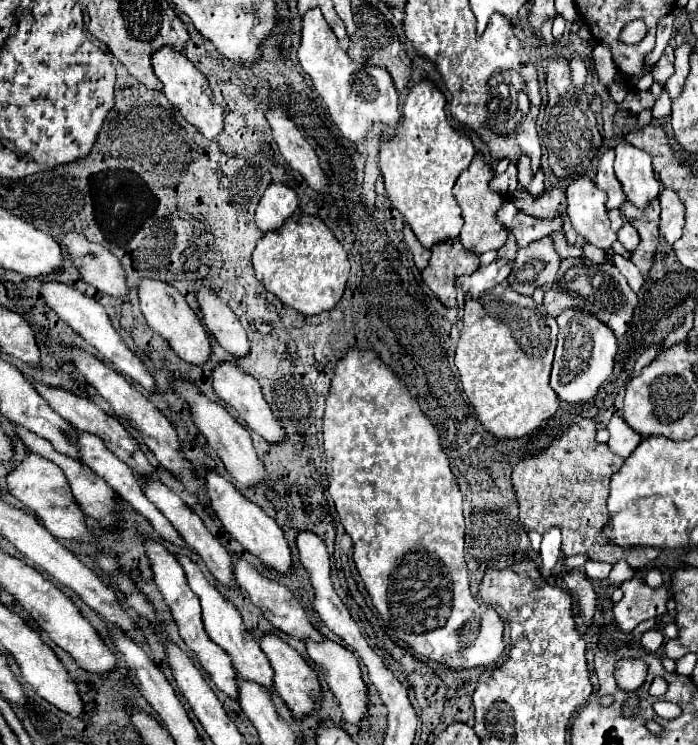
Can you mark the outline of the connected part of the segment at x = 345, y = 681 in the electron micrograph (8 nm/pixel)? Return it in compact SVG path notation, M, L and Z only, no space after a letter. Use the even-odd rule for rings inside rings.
M321 636L319 642L305 640L305 646L307 646L309 658L321 668L325 682L329 684L329 688L335 694L335 698L339 700L339 704L343 708L345 722L359 722L365 716L365 710L367 710L367 688L365 688L365 684L361 680L361 670L357 666L355 654L349 648L329 640L327 636Z

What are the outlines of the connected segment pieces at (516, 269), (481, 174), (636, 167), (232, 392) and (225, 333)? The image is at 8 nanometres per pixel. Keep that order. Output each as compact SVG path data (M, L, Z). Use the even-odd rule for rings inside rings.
M545 236L531 242L527 248L517 250L507 284L515 292L531 296L537 288L553 284L559 264L561 258L553 248L553 240Z
M477 154L473 158L473 162L469 164L469 168L465 172L461 172L461 176L457 178L455 188L453 188L453 196L459 204L461 216L465 220L463 228L461 228L461 234L459 234L459 240L461 240L463 248L467 252L471 252L473 256L481 256L483 252L489 252L489 250L499 250L507 240L505 228L495 220L495 212L505 202L505 196L495 194L495 192L489 190L489 180L491 178L493 178L491 168L485 164L483 156Z
M627 142L617 144L615 152L615 176L621 182L627 200L639 210L647 210L661 190L661 182L651 166L651 156Z
M219 362L213 368L213 388L215 388L217 396L225 404L229 404L231 408L235 408L237 414L247 422L247 426L251 430L255 430L257 434L261 434L267 442L277 442L277 440L285 438L285 432L279 426L279 422L271 422L271 408L267 406L257 380L251 374L243 372L235 362Z
M199 284L195 296L203 314L203 324L215 340L233 356L245 356L249 348L247 334L239 334L239 320L233 310L207 284Z

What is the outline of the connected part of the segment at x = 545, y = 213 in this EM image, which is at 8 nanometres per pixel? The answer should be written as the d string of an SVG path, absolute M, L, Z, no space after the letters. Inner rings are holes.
M517 188L513 192L513 202L519 210L523 210L525 214L531 214L533 218L539 218L539 220L561 218L563 220L561 206L565 206L565 192L561 188L547 188L539 200L531 200L527 192Z

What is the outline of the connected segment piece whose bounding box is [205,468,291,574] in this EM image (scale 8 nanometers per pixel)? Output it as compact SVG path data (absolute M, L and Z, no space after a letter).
M209 468L205 472L205 486L207 486L207 496L211 500L211 510L217 520L221 520L223 528L237 538L243 548L253 552L265 566L285 574L291 570L291 550L289 544L283 536L283 530L277 526L273 518L269 518L257 504L253 504L249 498L245 498L229 480L225 480L217 470Z

